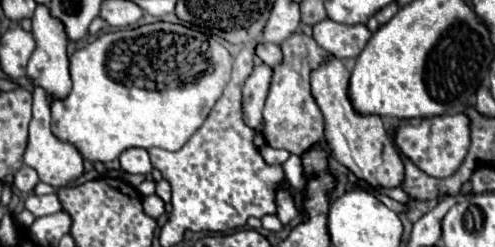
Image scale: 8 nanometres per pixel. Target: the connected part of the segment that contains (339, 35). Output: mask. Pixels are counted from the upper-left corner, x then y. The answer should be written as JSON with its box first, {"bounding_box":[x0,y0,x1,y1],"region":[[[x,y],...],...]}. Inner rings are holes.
{"bounding_box":[313,18,371,60],"region":[[[327,18],[313,26],[313,38],[323,50],[333,54],[335,58],[349,60],[359,56],[359,52],[365,48],[367,40],[371,38],[371,32],[363,24],[345,26]]]}

